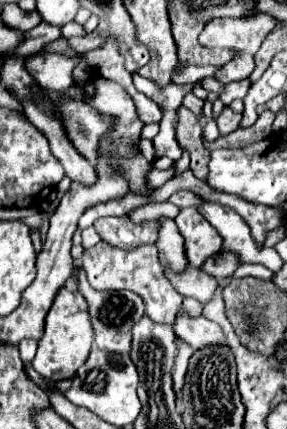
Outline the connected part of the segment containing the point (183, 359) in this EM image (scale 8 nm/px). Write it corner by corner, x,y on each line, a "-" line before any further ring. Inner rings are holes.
180,340
180,346
178,349
178,354
175,359
175,365
173,369
173,389
179,398
179,392
184,385
184,378
187,372
189,358
193,354
193,349
183,340

